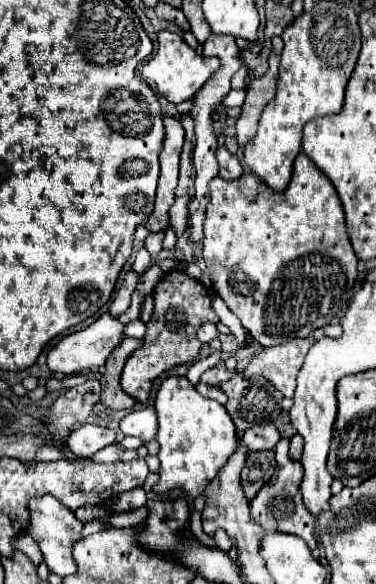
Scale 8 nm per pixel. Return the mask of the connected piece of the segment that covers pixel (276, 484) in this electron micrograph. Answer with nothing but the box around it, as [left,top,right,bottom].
[250,447,316,549]

